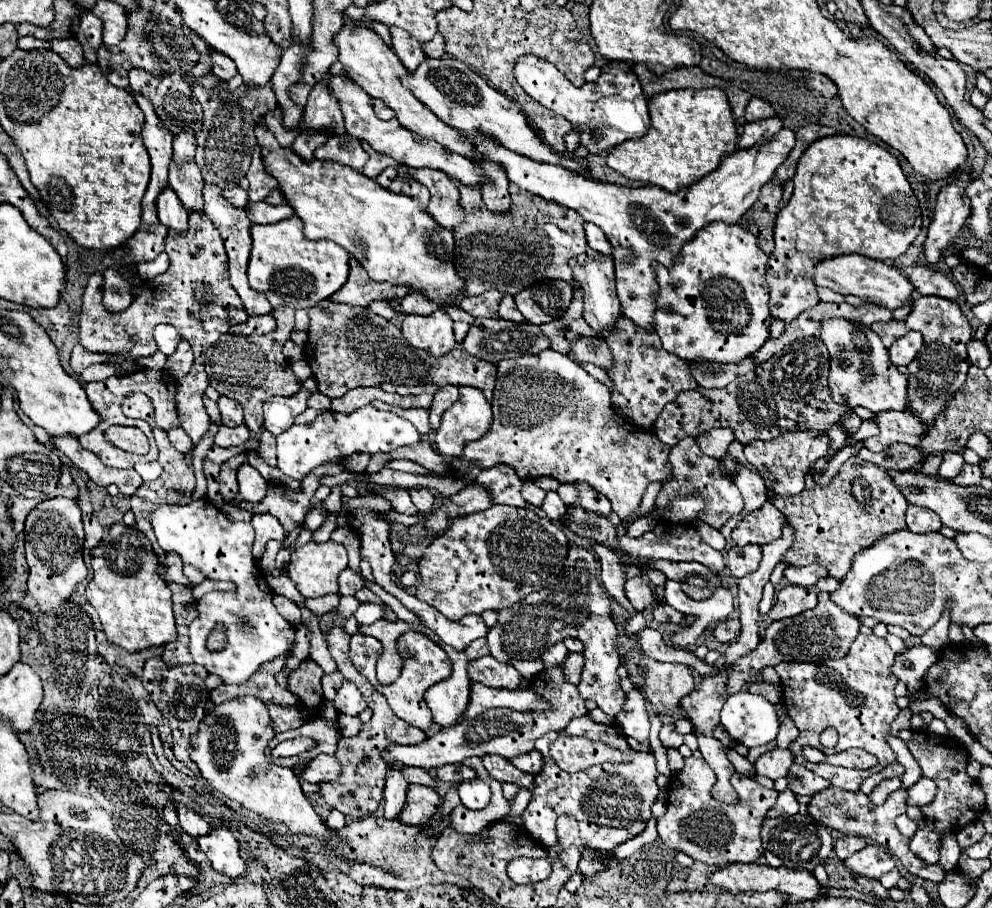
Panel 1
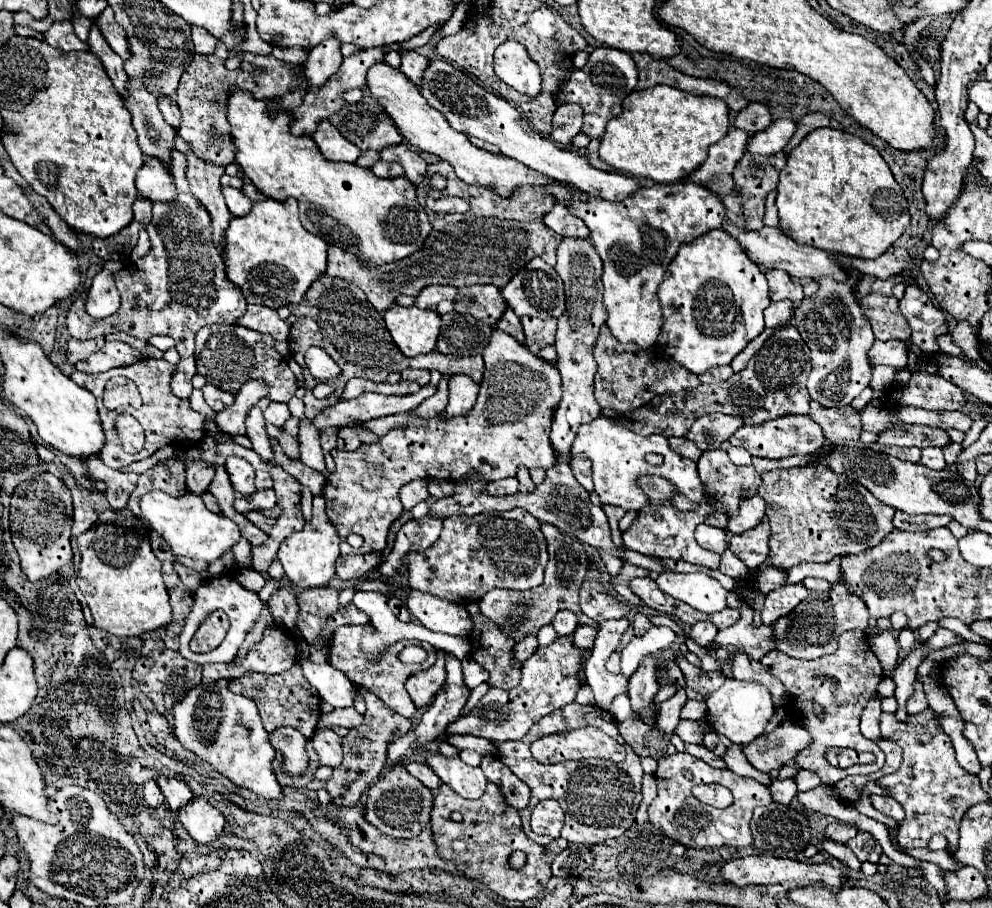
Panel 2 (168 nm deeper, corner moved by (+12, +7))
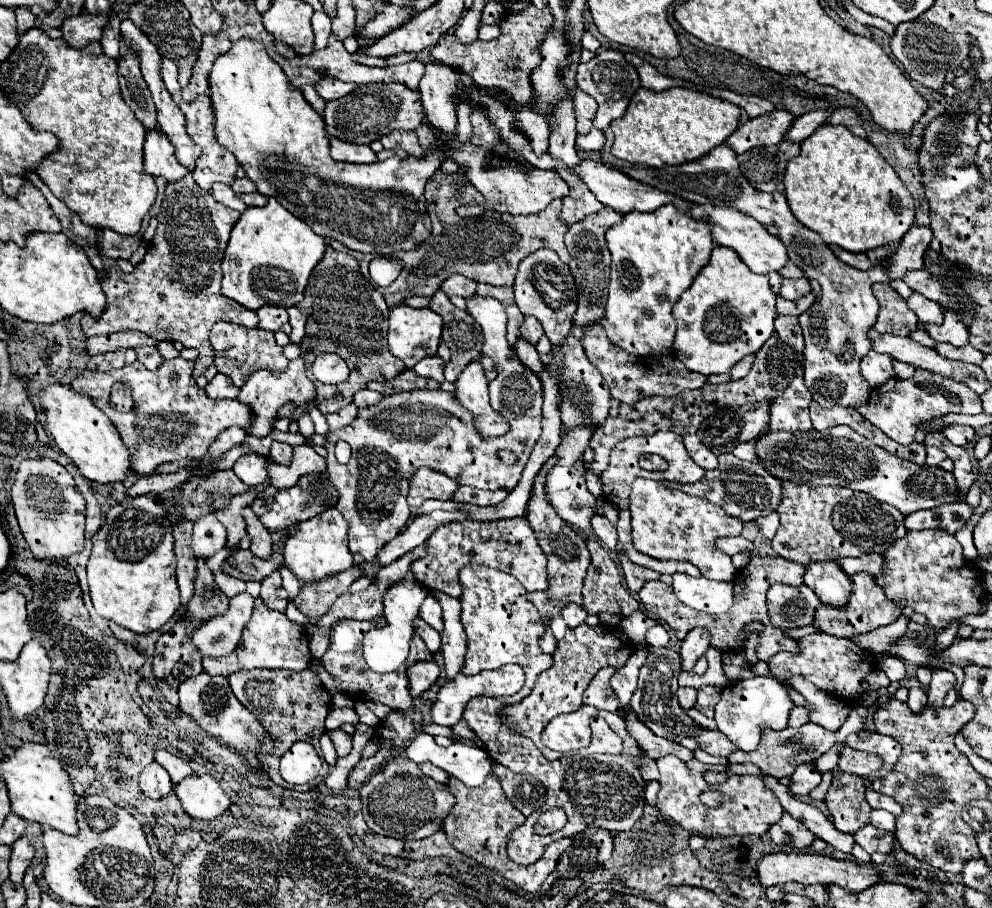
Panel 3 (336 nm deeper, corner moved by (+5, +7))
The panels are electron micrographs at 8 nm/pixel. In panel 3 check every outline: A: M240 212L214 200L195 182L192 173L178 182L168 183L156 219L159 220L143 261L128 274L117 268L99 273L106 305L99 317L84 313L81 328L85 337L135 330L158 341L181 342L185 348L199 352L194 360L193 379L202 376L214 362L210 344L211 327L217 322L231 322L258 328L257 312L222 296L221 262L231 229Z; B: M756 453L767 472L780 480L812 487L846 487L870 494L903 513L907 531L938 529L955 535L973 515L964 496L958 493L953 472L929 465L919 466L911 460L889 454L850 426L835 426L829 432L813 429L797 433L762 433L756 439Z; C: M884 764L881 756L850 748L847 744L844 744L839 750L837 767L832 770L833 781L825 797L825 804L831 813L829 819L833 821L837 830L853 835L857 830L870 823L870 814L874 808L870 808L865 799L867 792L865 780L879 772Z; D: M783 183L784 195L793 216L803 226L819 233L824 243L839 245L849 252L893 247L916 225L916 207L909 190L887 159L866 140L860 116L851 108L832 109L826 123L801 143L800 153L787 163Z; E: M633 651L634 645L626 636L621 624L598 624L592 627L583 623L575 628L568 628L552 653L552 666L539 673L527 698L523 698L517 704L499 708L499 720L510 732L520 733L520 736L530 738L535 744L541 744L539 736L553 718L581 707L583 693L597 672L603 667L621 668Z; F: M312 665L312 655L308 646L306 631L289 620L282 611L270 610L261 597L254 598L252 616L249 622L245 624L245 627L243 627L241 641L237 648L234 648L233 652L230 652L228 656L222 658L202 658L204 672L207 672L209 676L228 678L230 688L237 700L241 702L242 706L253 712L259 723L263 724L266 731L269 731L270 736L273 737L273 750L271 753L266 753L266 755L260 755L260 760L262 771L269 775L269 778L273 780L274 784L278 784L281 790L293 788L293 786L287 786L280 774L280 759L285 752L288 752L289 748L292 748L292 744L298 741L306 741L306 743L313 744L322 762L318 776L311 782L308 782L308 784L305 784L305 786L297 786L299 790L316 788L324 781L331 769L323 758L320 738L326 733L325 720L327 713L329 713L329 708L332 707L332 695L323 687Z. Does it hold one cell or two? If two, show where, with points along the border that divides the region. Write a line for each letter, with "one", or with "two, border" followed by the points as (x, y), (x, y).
A: one
B: two, border (963, 501), (954, 501), (928, 509), (919, 509), (906, 517)
C: two, border (836, 769), (859, 775), (865, 779)
D: two, border (825, 123), (842, 124), (853, 133), (865, 137)
E: one
F: two, border (311, 667), (309, 666), (295, 672), (279, 668), (245, 669), (235, 671), (227, 677)

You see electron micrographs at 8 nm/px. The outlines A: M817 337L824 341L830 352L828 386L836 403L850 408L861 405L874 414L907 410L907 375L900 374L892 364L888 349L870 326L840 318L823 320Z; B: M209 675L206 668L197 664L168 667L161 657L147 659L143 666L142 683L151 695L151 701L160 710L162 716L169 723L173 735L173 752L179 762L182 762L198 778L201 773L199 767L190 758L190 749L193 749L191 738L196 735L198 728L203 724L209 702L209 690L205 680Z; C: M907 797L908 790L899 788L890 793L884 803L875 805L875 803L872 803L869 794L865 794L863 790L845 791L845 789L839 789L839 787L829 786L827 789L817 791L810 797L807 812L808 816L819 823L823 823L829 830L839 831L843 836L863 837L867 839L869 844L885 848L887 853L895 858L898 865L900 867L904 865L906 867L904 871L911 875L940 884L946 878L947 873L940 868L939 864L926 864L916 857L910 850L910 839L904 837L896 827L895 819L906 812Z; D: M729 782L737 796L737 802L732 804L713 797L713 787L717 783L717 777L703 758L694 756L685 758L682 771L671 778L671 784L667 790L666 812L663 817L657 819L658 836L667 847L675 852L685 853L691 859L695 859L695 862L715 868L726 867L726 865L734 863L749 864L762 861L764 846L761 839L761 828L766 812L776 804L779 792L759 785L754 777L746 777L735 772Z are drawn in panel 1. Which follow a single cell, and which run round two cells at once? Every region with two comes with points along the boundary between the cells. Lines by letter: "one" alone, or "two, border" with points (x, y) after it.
A: one
B: one
C: one
D: one

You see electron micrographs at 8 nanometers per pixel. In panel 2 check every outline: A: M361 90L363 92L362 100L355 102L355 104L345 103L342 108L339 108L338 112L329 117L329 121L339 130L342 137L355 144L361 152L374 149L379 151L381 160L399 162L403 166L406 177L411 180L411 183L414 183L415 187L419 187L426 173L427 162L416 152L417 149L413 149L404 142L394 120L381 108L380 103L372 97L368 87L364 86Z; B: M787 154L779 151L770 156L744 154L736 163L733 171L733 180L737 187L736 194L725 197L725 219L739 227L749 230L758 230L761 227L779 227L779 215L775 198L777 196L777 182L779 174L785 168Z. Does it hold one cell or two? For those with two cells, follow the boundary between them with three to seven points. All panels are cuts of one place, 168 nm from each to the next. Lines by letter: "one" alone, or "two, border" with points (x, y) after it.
A: two, border (403, 142), (386, 145), (379, 151)
B: two, border (776, 191), (772, 190), (765, 198), (762, 218), (764, 225)

